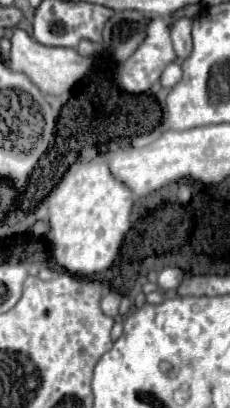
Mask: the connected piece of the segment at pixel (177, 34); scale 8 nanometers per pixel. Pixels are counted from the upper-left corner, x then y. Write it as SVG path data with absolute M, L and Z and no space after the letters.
M178 19L172 27L172 45L174 45L174 51L176 51L176 59L178 61L184 61L188 59L190 55L190 49L192 49L192 35L190 35L190 29L192 29L192 23L190 19Z

